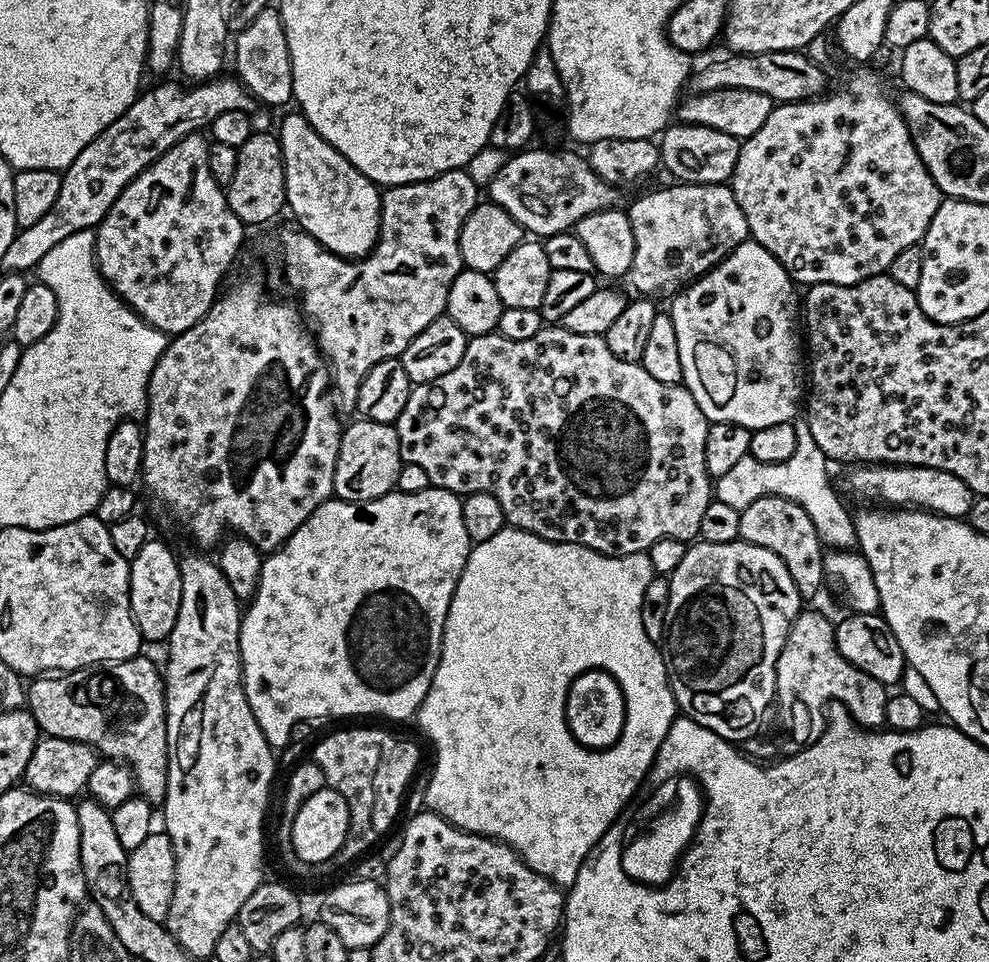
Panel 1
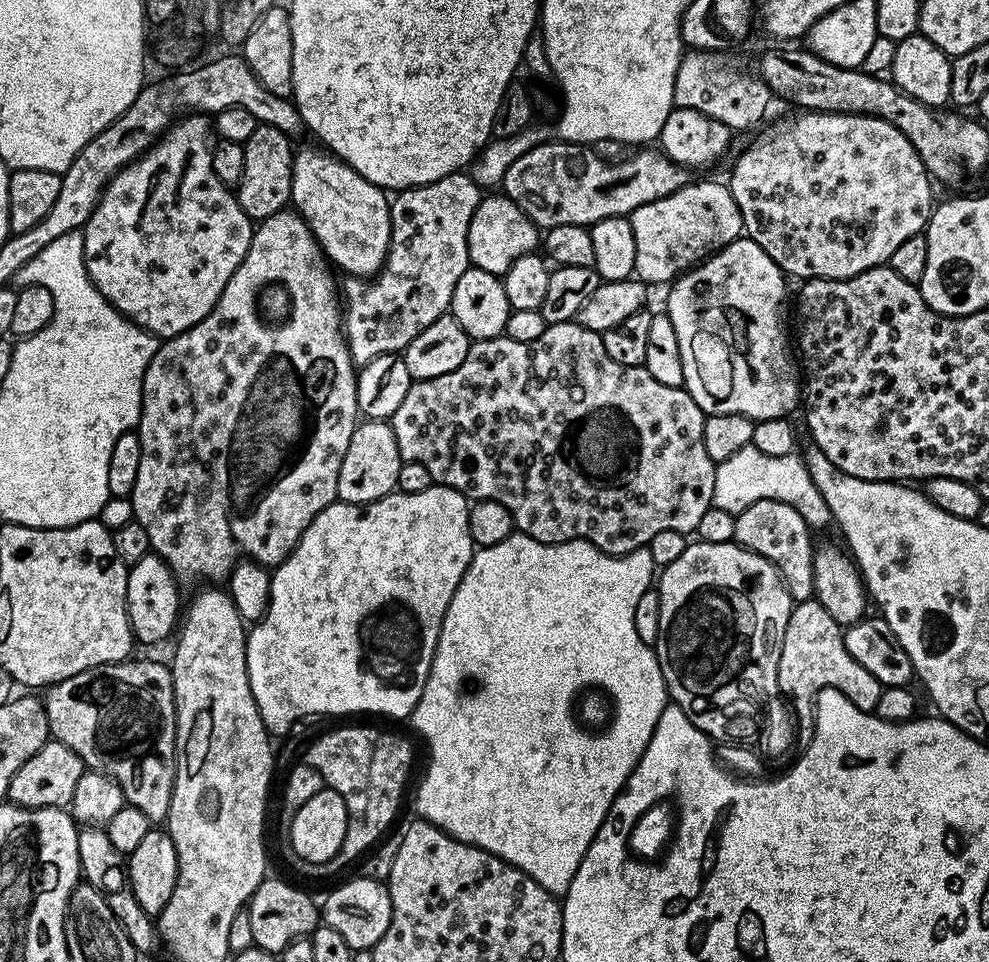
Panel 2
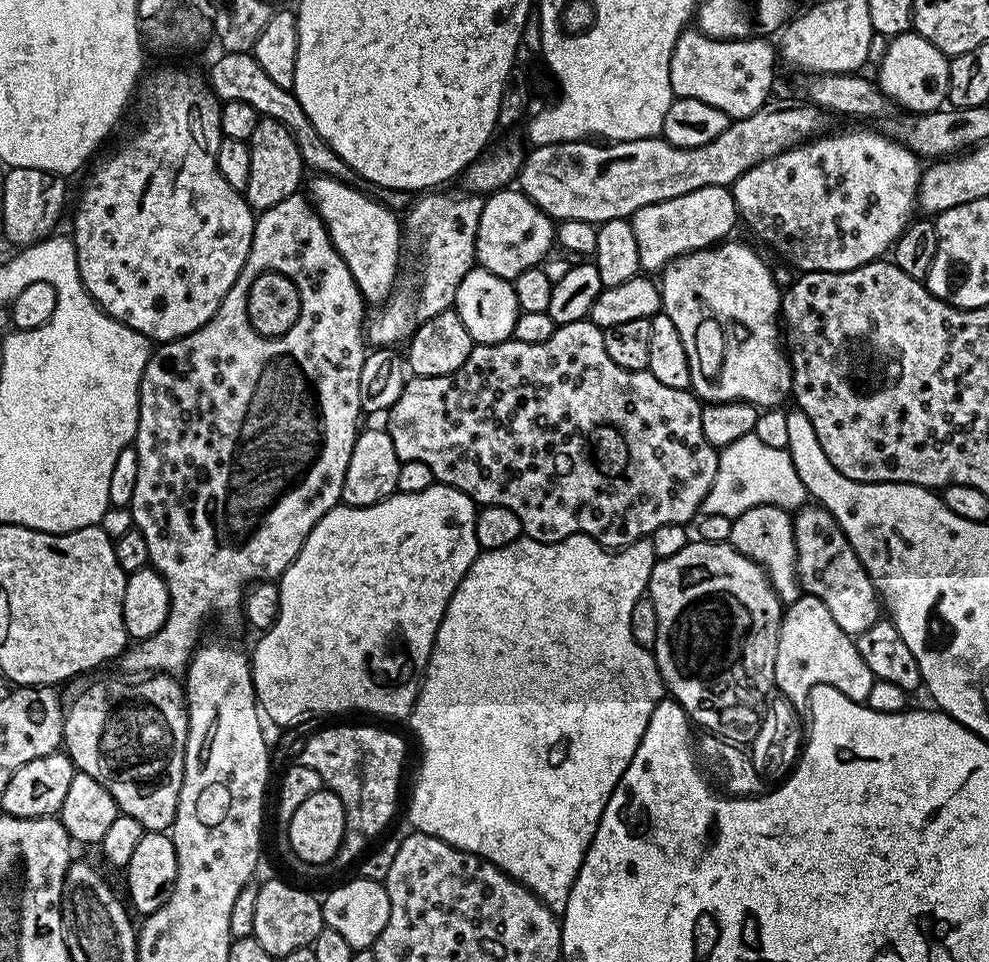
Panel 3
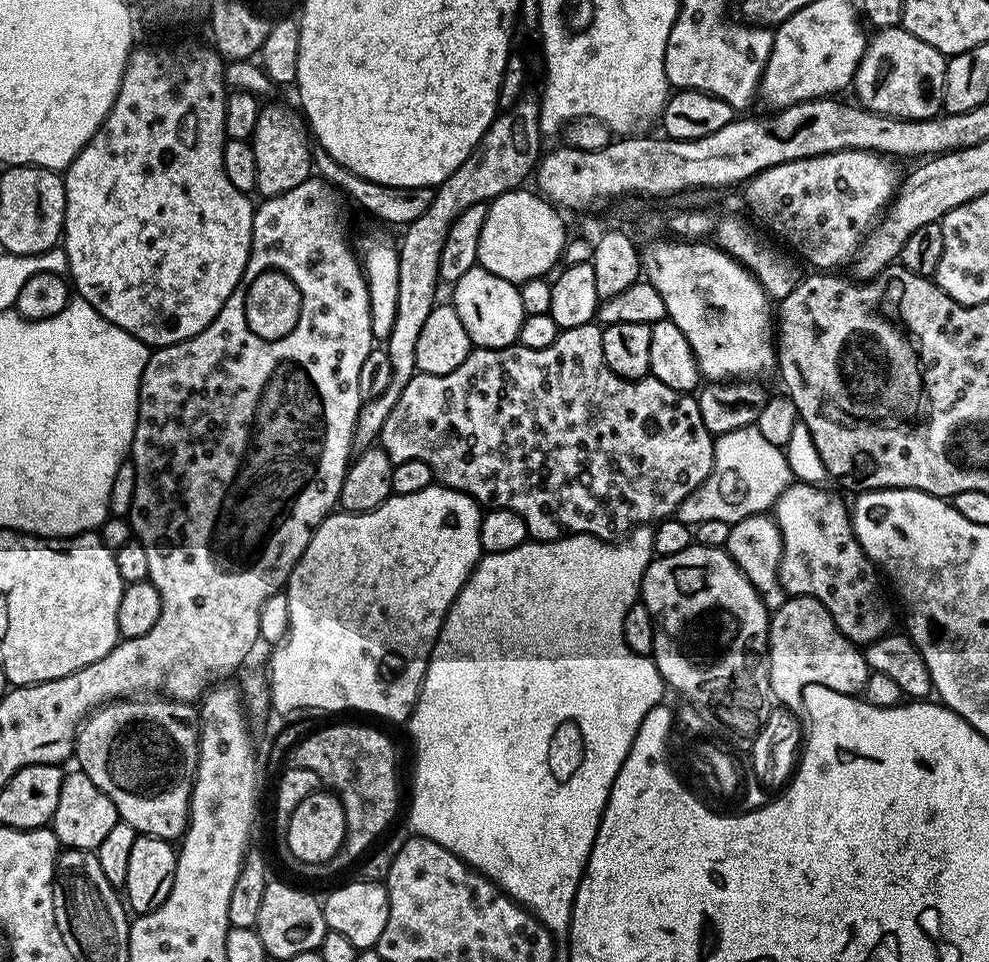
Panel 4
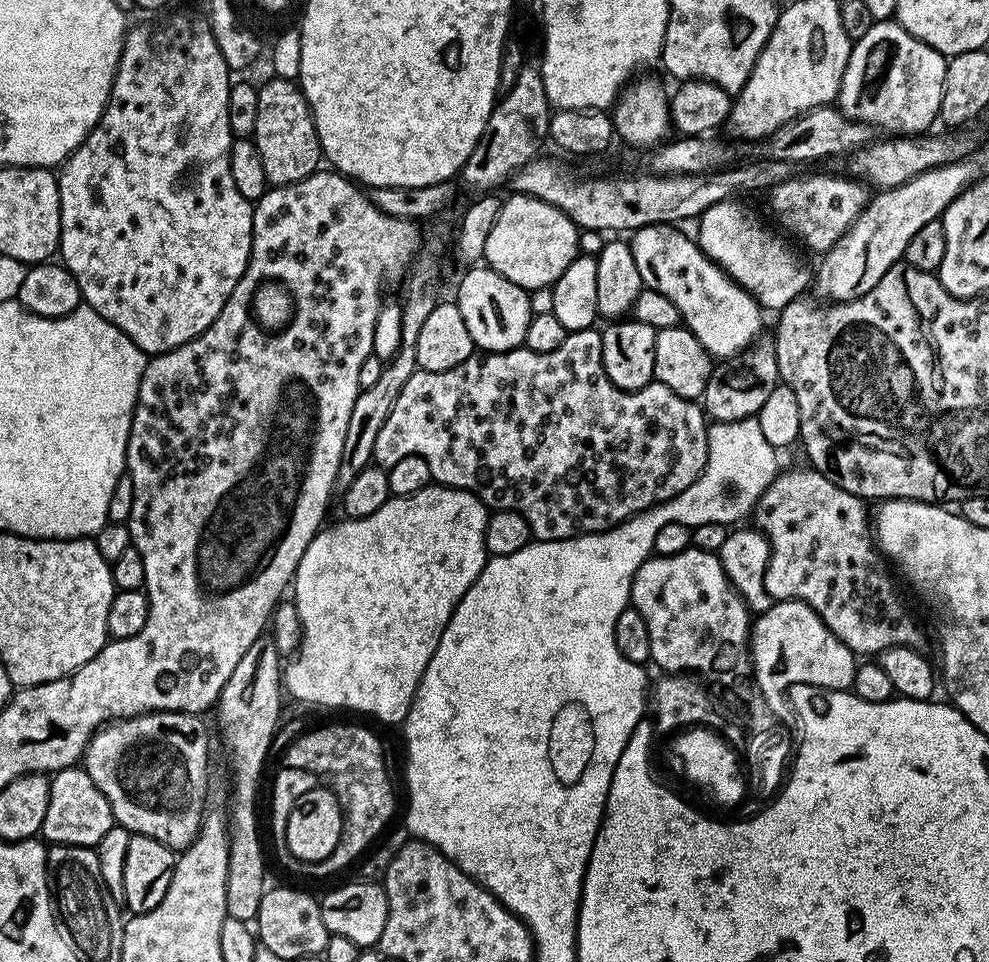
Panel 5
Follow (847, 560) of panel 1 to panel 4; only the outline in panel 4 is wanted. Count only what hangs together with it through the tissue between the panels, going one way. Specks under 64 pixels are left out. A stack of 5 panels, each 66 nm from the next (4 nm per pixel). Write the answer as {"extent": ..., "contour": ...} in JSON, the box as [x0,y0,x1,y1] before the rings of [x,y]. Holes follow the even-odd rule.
{"extent":[674,426,793,526],"contour":[[[754,426],[730,430],[730,434],[715,437],[714,462],[706,482],[680,503],[674,516],[689,526],[715,520],[733,525],[747,516],[767,513],[793,480],[784,448],[774,446]]]}

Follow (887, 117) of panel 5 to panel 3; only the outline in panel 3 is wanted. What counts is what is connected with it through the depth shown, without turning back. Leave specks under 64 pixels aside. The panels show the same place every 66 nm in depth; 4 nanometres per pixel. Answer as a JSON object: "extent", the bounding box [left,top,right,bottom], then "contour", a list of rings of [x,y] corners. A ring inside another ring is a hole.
{"extent":[878,30,948,114],"contour":[[[915,30],[893,36],[887,41],[888,49],[880,60],[880,76],[878,83],[884,95],[893,105],[900,104],[905,113],[919,114],[934,112],[945,107],[948,98],[948,62],[945,56],[926,38],[922,38]]]}

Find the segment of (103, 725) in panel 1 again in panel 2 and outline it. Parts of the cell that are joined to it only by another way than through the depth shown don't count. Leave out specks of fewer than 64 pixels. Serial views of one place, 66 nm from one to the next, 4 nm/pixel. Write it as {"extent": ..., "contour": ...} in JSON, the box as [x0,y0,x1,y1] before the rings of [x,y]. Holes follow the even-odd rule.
{"extent":[43,658,176,822],"contour":[[[129,658],[121,660],[118,664],[103,664],[102,666],[94,666],[82,670],[82,674],[74,674],[70,678],[66,678],[62,682],[51,685],[43,693],[44,709],[48,715],[48,731],[51,739],[61,740],[66,746],[70,746],[70,750],[74,750],[74,754],[78,754],[84,762],[85,769],[93,772],[104,772],[111,780],[118,782],[118,786],[122,786],[122,794],[125,801],[131,807],[142,810],[142,814],[146,814],[149,822],[167,821],[168,811],[170,810],[170,798],[174,790],[174,778],[176,777],[176,696],[172,693],[172,669],[167,663],[164,664],[160,660],[136,660],[137,658]]]}

